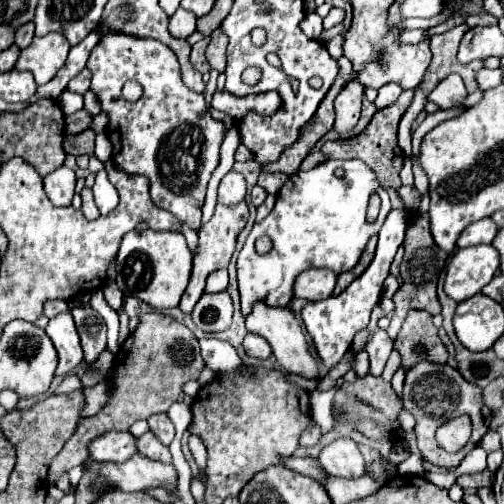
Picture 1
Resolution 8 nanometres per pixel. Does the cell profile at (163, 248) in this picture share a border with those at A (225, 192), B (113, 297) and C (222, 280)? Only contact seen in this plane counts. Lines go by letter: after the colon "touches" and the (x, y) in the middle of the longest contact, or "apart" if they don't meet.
A: apart
B: touches (119, 288)
C: apart

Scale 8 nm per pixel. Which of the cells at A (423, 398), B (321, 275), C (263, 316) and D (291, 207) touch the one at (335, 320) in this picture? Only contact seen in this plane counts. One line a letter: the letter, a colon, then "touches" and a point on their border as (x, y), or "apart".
A: apart
B: touches (320, 299)
C: touches (316, 355)
D: touches (384, 221)

